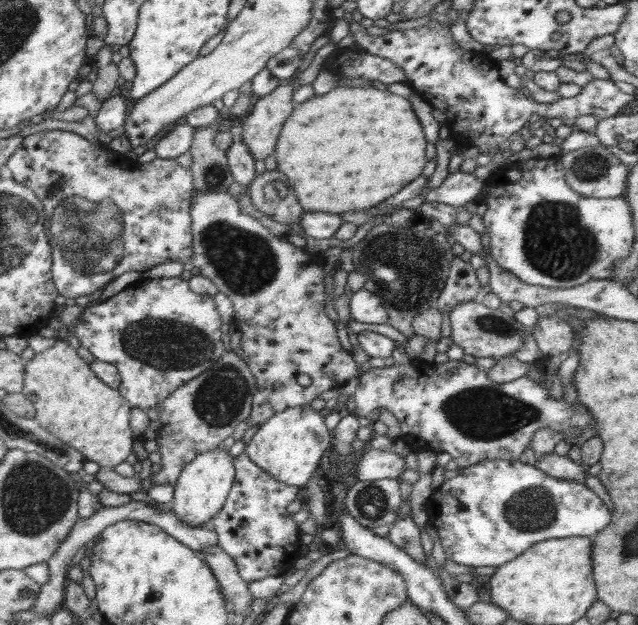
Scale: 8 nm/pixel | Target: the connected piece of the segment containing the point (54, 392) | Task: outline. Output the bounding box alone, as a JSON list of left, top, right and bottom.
[23,339,134,468]

